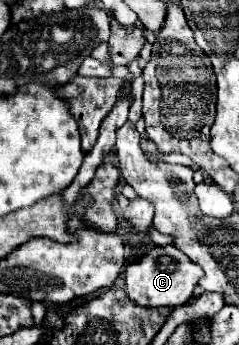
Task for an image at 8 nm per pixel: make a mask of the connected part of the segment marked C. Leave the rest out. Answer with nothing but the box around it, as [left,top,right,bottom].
[125,245,203,307]

